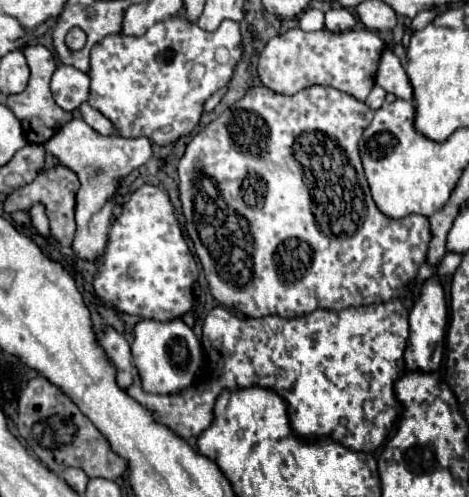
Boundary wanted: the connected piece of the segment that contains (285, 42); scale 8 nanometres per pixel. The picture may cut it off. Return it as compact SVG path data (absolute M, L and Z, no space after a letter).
M289 29L273 37L259 55L257 73L265 87L275 93L293 95L311 85L329 85L343 93L365 101L375 85L375 73L385 45L377 33L369 29L333 33L327 29L307 33L303 29Z

